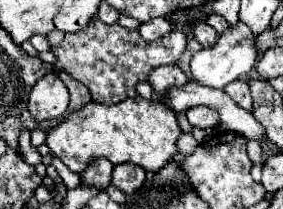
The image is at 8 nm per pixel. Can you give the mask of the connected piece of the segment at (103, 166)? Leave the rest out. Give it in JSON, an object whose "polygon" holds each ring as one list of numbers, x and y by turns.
{"polygon":[[98,160,98,164,92,164,80,176,82,176,84,186,96,186,104,190,110,186,110,174,112,174,112,164,108,160]]}

